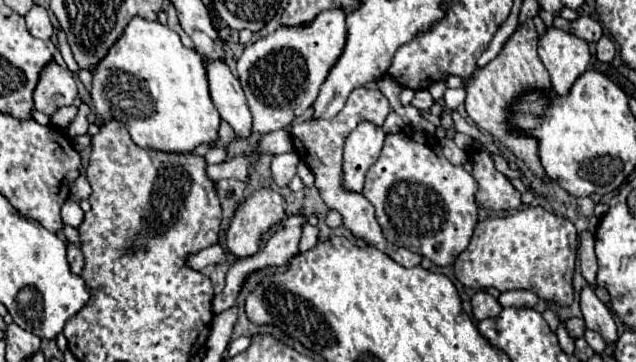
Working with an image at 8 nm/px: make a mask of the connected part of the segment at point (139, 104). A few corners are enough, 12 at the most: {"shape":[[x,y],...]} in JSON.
{"shape":[[133,16],[91,106],[137,146],[185,154],[221,116],[203,58]]}

